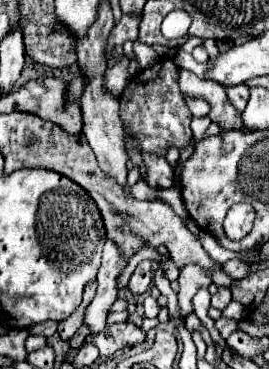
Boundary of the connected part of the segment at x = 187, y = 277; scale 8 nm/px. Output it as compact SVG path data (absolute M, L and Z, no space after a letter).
M199 266L191 270L189 268L183 268L181 270L181 276L179 276L179 286L181 290L178 292L178 304L180 307L181 317L186 317L189 313L193 312L192 300L193 296L197 294L199 288L207 288L211 282L207 278L207 274L203 270L199 270Z

